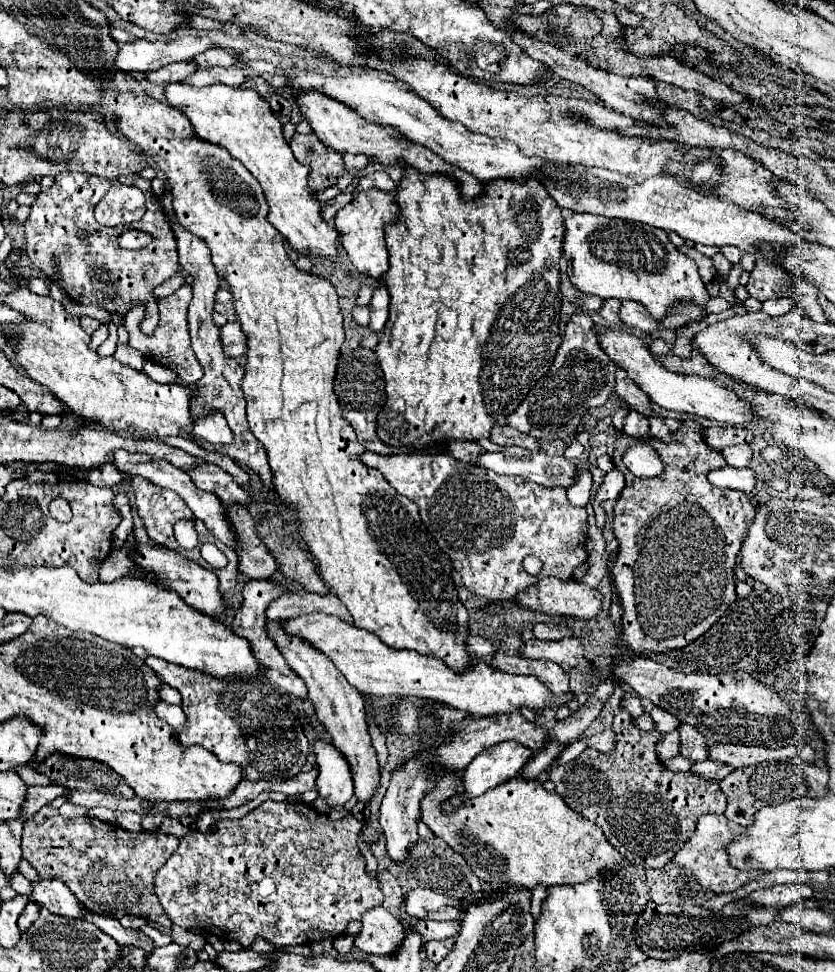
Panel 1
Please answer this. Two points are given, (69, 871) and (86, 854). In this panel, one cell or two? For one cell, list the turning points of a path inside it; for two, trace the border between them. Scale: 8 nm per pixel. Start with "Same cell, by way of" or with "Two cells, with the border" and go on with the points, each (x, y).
Same cell, by way of (78, 873)

